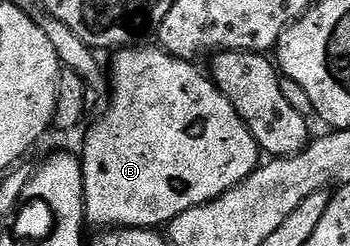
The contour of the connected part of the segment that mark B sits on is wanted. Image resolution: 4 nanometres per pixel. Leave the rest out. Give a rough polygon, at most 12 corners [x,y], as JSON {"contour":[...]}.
{"contour":[[117,51],[80,161],[94,228],[162,228],[260,165],[193,61]]}

